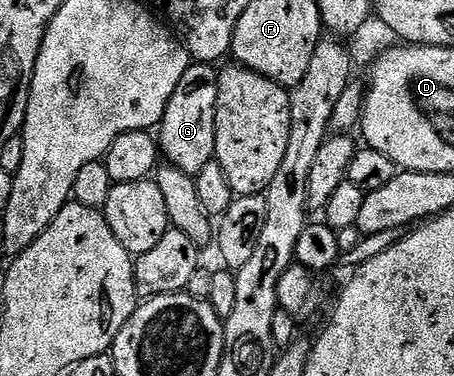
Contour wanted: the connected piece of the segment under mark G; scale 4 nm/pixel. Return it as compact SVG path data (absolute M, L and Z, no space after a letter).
M192 64L180 76L172 100L156 130L160 154L169 165L195 175L204 168L204 164L215 161L214 157L214 117L218 99L219 71L210 64Z

